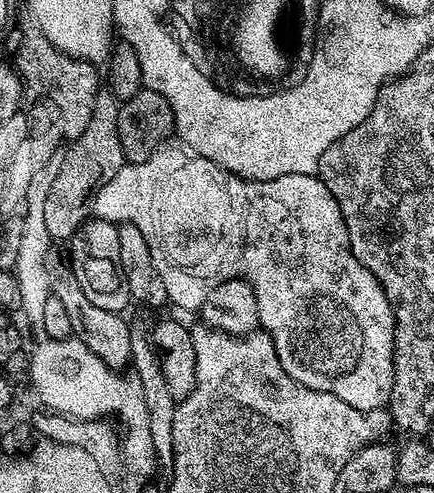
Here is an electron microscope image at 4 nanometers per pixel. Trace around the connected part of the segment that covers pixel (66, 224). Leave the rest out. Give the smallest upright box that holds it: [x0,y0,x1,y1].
[44,90,126,241]

